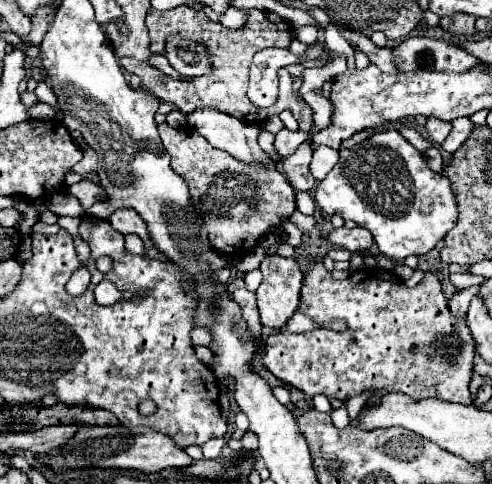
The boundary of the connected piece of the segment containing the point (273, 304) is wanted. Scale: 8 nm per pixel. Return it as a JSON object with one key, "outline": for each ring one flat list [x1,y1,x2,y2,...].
{"outline":[[275,254,265,256,259,270,263,272,263,282,257,290,257,306,259,306,261,322,263,322,263,326,269,326,269,328,283,328,299,306,303,272,301,272,295,258,281,258,281,256,275,256]]}

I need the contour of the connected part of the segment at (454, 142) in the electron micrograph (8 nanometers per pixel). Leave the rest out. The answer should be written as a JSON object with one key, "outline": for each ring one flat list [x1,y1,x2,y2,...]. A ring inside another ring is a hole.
{"outline":[[457,118,455,122,451,122,453,124,453,130,451,130,451,134,445,138,445,142,441,144,441,148,445,150,445,152,455,152,455,150,459,150,459,146,465,142,465,138,471,134,471,120,469,118]]}

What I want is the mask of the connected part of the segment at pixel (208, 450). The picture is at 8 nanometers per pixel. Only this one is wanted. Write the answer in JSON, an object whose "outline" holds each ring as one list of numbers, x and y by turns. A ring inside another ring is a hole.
{"outline":[[215,438,207,441,202,446,202,452,205,459,216,459,220,454,225,444,223,438]]}

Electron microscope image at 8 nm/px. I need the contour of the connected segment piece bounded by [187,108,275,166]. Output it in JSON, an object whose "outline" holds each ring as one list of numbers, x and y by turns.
{"outline":[[201,108,187,116,189,126,195,128,211,146,229,152,233,158,247,164,267,166,275,162,271,154,259,148,255,124,245,124,229,114,223,114,213,108]]}

